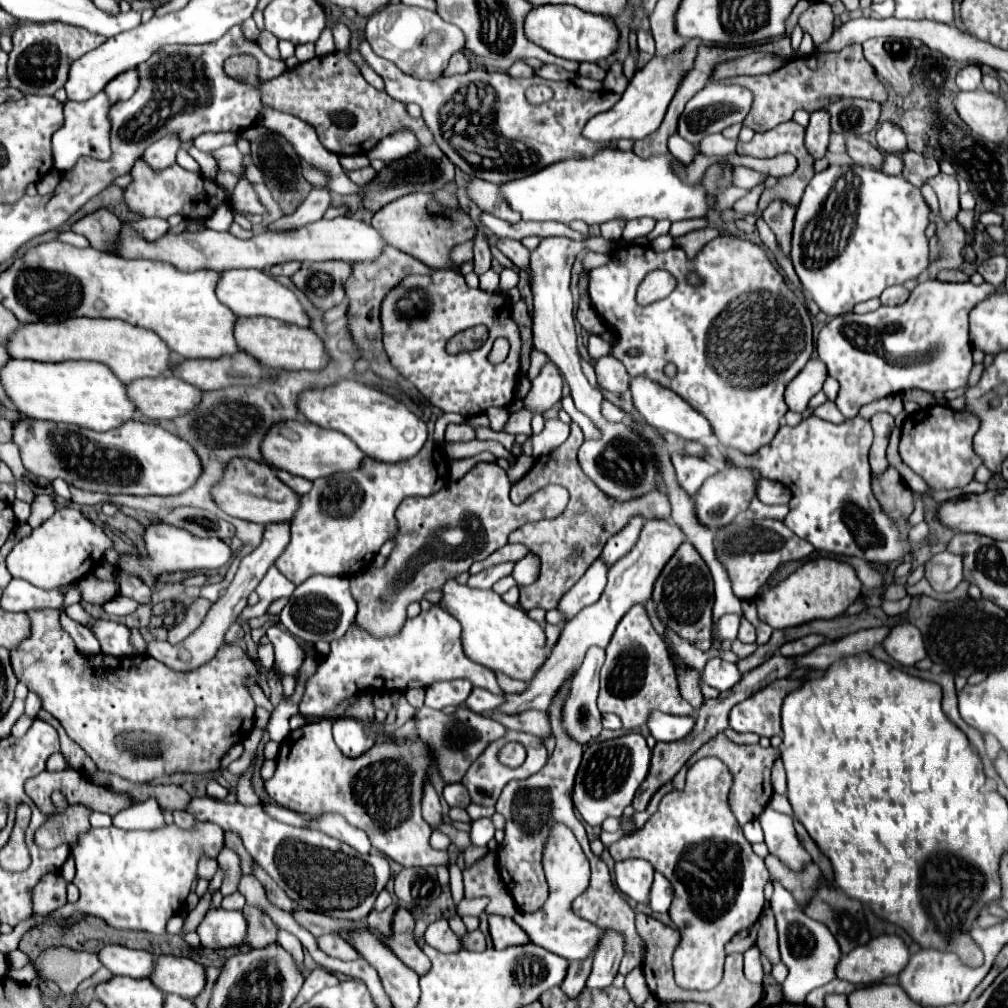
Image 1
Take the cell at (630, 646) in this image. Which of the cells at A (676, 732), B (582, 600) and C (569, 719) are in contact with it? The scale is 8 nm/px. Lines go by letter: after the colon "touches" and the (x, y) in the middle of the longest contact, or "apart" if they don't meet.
A: touches (667, 713)
B: apart
C: touches (598, 683)

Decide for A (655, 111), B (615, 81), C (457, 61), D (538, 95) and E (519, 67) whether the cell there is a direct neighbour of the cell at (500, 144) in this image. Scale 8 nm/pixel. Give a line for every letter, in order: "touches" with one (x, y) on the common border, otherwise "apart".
A: touches (594, 116)
B: touches (612, 91)
C: touches (458, 74)
D: touches (542, 102)
E: touches (516, 77)

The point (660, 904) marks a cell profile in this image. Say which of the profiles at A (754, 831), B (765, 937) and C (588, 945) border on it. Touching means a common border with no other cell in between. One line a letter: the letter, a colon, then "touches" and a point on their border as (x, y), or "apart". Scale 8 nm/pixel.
A: apart
B: apart
C: apart

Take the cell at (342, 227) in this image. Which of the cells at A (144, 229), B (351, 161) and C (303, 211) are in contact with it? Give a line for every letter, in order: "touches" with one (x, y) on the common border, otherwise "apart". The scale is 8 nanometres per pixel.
A: touches (152, 240)
B: apart
C: touches (292, 230)

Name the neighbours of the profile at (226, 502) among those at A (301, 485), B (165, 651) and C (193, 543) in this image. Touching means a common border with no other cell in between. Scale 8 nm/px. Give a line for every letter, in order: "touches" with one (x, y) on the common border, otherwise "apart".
A: touches (286, 484)
B: touches (278, 524)
C: apart

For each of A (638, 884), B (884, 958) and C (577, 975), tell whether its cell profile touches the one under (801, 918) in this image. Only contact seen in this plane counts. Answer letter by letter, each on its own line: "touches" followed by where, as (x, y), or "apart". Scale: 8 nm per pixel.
A: apart
B: touches (837, 965)
C: apart

